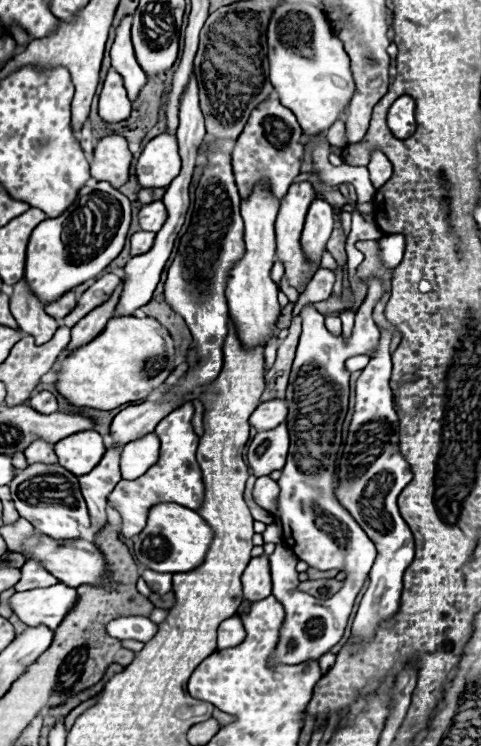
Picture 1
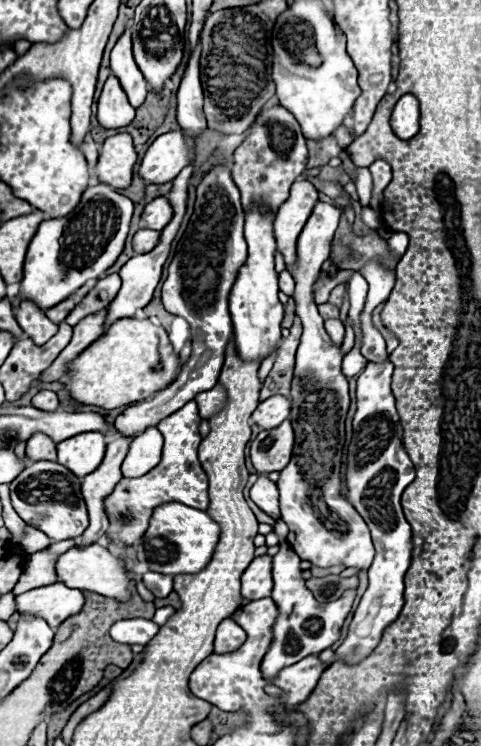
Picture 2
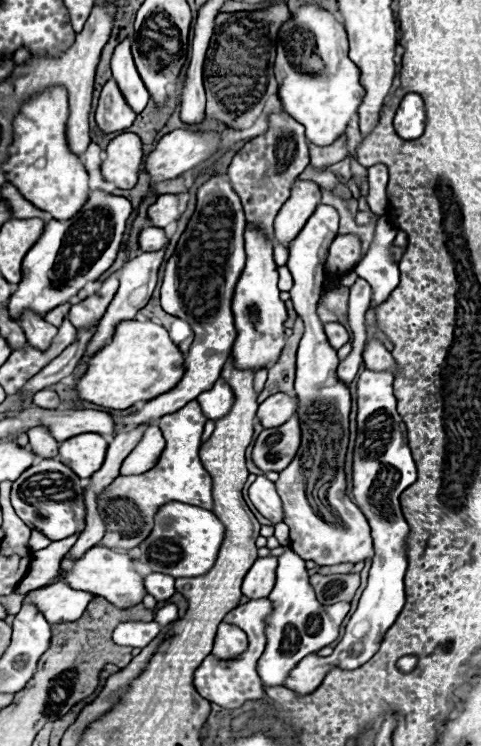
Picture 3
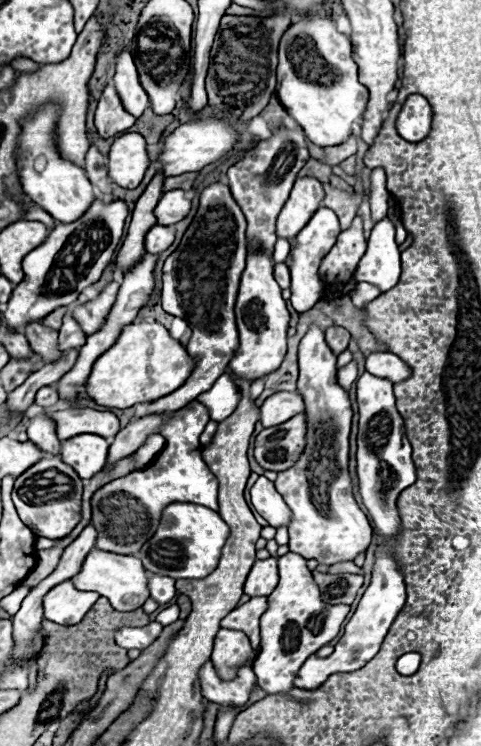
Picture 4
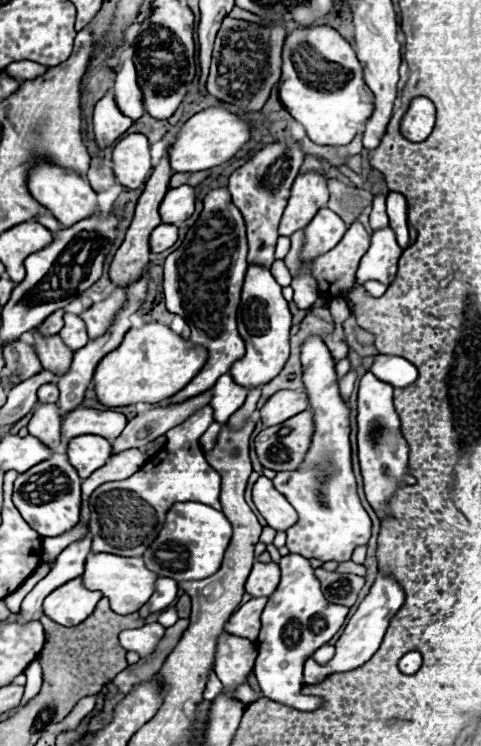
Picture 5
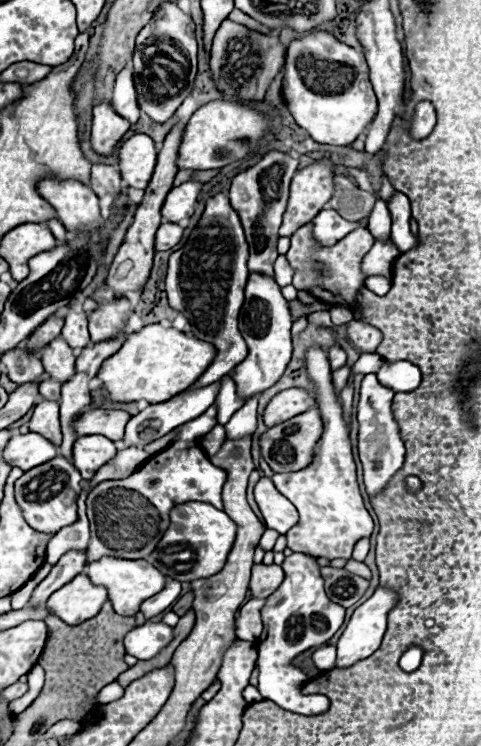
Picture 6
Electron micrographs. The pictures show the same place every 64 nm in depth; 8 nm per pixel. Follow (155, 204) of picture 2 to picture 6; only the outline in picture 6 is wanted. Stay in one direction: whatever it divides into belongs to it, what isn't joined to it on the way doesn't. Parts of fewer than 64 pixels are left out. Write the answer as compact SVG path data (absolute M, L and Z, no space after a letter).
M184 182L172 188L166 196L166 204L162 206L162 218L166 216L166 220L174 220L176 224L190 218L194 214L200 188L200 182Z

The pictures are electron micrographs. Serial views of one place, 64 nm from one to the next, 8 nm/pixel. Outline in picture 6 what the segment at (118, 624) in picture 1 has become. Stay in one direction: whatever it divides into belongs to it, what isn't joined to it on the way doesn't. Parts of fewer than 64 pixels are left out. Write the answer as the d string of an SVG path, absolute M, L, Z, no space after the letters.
M146 622L124 636L126 652L138 660L154 658L172 640L172 628L162 622Z

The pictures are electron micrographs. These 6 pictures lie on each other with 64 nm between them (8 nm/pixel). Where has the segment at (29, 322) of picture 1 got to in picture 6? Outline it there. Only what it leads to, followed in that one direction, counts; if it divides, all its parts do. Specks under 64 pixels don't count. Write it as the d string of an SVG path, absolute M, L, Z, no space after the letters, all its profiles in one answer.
M54 338L50 344L46 344L46 348L40 352L40 358L46 374L50 374L54 380L66 382L70 376L74 376L76 356L62 338Z

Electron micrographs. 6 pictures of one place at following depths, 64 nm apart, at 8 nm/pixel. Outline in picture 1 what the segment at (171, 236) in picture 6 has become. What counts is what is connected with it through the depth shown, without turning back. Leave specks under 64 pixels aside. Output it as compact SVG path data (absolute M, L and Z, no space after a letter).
M136 232L130 236L130 254L136 256L138 252L146 252L146 248L150 248L150 244L154 242L154 232Z

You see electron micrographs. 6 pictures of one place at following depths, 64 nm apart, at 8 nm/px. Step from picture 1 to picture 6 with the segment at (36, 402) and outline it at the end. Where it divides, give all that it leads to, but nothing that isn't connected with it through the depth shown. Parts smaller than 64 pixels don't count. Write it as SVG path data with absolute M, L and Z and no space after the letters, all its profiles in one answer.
M46 380L40 384L40 396L44 400L60 400L60 382Z

